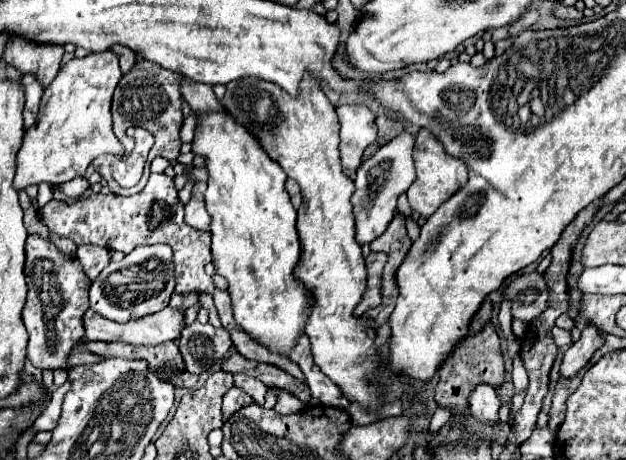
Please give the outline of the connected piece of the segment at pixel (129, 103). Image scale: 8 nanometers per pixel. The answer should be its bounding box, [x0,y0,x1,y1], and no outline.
[93,57,185,195]

